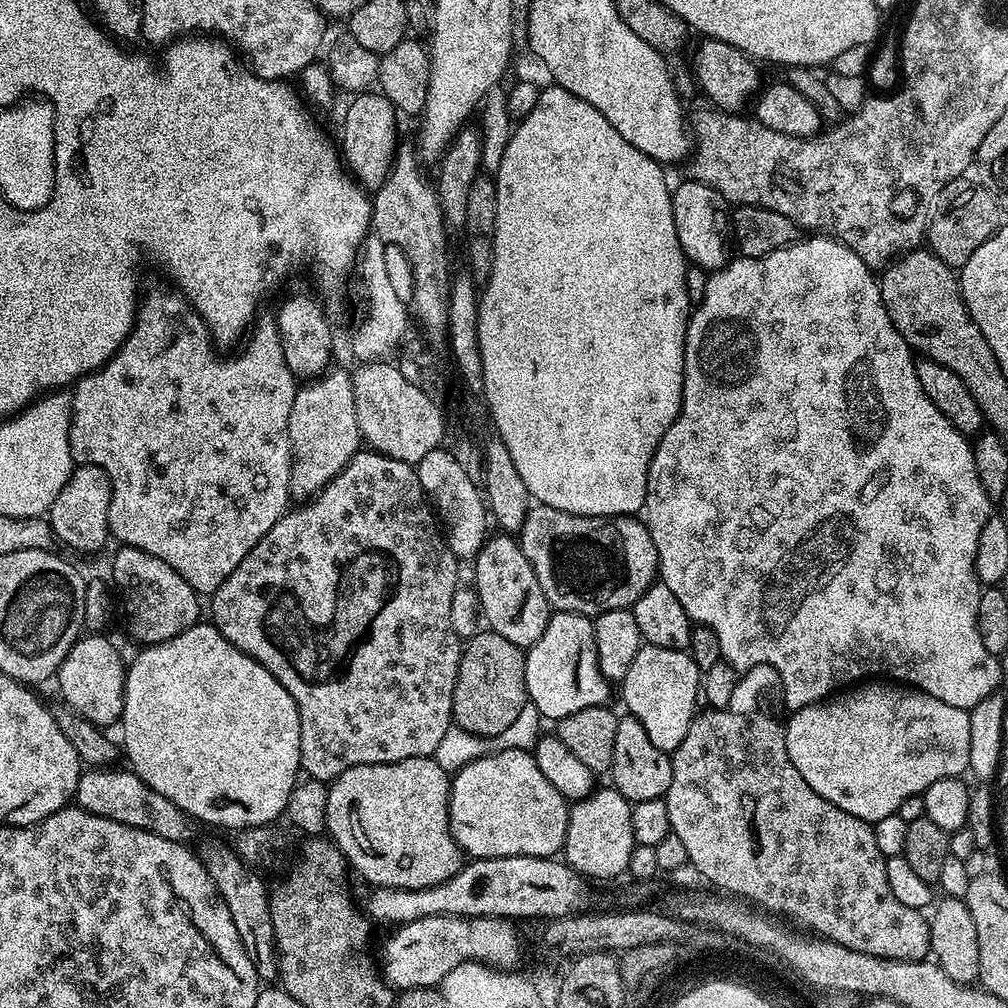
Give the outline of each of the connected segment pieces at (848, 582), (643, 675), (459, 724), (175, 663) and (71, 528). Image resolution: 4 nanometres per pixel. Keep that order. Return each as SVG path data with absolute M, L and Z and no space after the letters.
M816 234L808 239L812 240L801 238L794 244L768 252L764 256L744 254L739 257L741 260L729 259L724 267L715 269L709 275L704 299L695 305L691 313L684 343L684 389L680 413L670 426L670 430L666 430L662 442L658 442L658 450L650 462L648 489L642 509L642 523L648 527L648 533L658 552L659 579L666 586L670 586L670 594L674 594L674 598L682 602L682 610L686 610L693 625L705 624L716 635L716 644L721 652L719 655L724 662L735 668L737 673L748 672L759 664L768 664L777 671L779 687L782 690L784 688L784 704L788 707L789 713L811 704L819 704L821 700L831 697L837 690L855 685L865 678L887 678L892 682L903 682L938 698L938 702L946 702L946 706L971 710L975 704L982 702L982 698L997 691L1001 687L1000 679L1005 679L1006 676L1006 673L1000 669L997 653L986 650L986 646L982 646L982 634L978 626L978 602L982 585L976 577L974 558L978 554L978 534L982 534L982 526L986 526L988 517L993 515L994 502L988 497L986 490L982 490L982 478L978 478L978 470L974 467L974 454L969 437L958 431L948 421L946 414L942 414L942 410L938 410L938 406L930 402L926 390L922 390L922 382L918 382L916 373L917 357L902 338L902 334L894 330L894 322L890 322L890 314L886 314L886 306L882 306L880 285L873 269L868 268L866 262L862 262L862 258L854 254L854 250L840 244L835 238Z
M644 644L638 654L634 654L634 662L630 662L630 670L626 670L626 678L622 682L627 715L642 722L650 742L669 754L682 746L682 738L686 738L686 730L698 712L696 696L698 700L702 692L702 668L688 654L678 648Z
M483 630L472 641L463 645L454 686L452 722L455 727L475 736L500 736L514 723L518 714L529 707L526 690L525 649L514 646L502 634Z
M211 622L195 624L190 630L178 634L161 644L141 647L138 658L134 658L132 664L127 665L124 677L124 744L122 740L122 752L130 763L131 771L135 772L162 798L170 798L174 806L178 806L193 821L201 820L204 824L217 824L220 828L236 828L243 830L271 825L271 820L276 820L285 815L290 794L296 788L298 777L301 775L300 767L300 719L294 698L254 658L250 658L245 652L233 646L229 640Z
M82 464L72 469L72 477L62 486L58 498L49 506L46 519L52 526L52 535L57 541L60 540L72 552L96 552L107 540L110 540L108 515L112 505L112 483L102 469L93 464Z

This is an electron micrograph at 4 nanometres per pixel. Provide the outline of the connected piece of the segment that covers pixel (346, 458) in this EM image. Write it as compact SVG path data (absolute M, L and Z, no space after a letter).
M329 370L317 380L297 387L294 406L290 410L288 437L292 443L292 496L307 502L344 469L362 448L362 437L358 426L358 410L352 389L352 372Z

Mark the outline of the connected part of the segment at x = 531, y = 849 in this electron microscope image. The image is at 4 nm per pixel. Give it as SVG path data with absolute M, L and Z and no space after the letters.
M502 748L493 751L489 755L479 756L477 760L470 762L455 773L451 777L450 783L452 793L448 799L448 825L452 831L452 837L455 838L457 846L460 847L461 853L468 855L469 852L469 857L482 860L498 858L499 856L546 856L552 858L563 849L566 830L568 829L570 804L562 794L558 794L558 790L554 790L554 786L550 786L550 782L546 782L546 774L542 774L542 770L538 770L538 762L531 751L522 748Z

